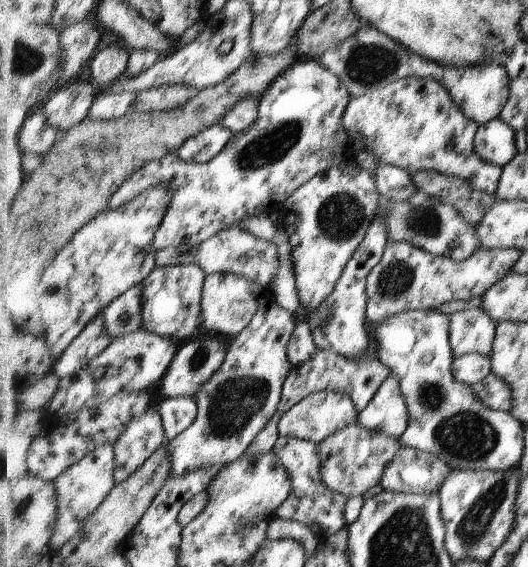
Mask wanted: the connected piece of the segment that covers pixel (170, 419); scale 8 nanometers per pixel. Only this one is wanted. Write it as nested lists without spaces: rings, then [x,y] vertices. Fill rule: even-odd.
[[[166,397],[159,405],[162,418],[165,421],[167,438],[179,437],[187,431],[198,418],[199,404],[192,397]]]

